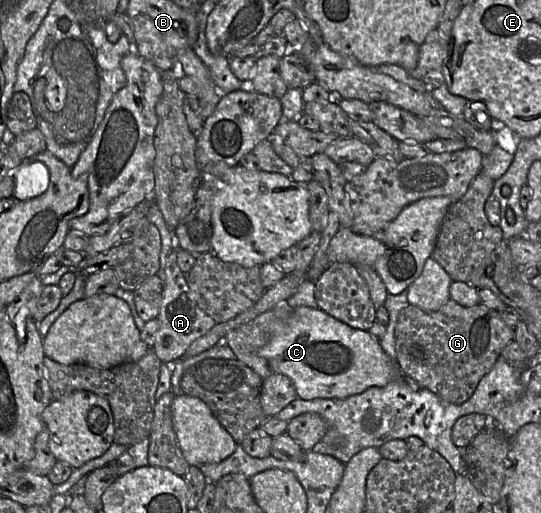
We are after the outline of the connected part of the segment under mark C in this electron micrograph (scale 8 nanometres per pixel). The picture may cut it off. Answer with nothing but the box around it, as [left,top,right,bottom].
[258,302,402,400]

